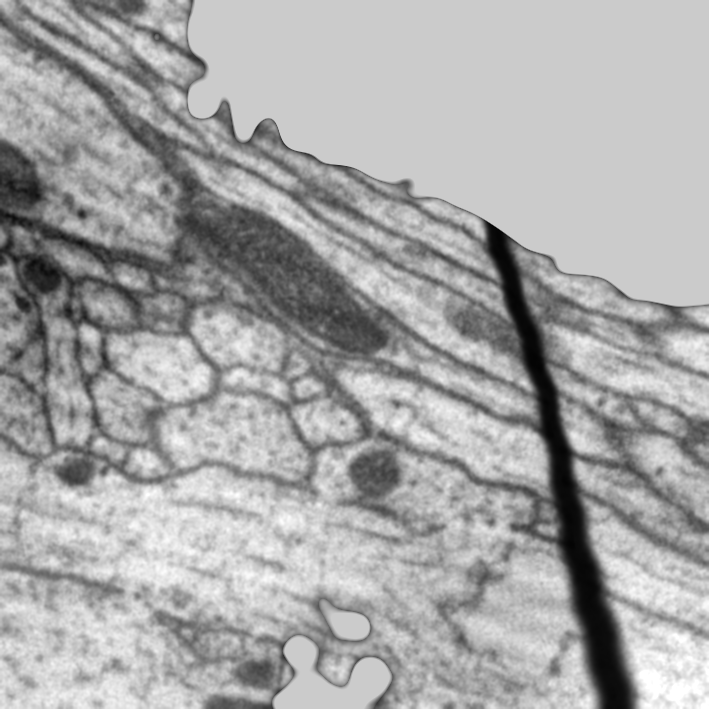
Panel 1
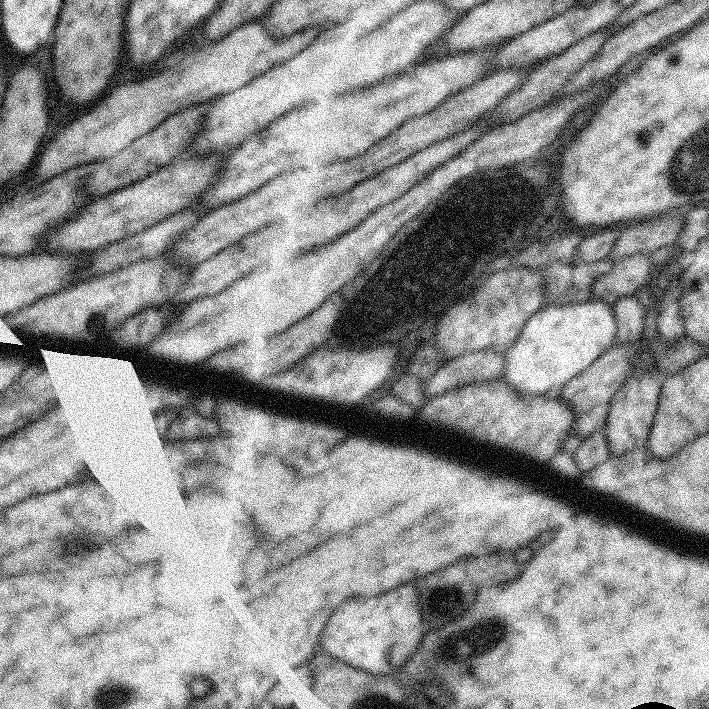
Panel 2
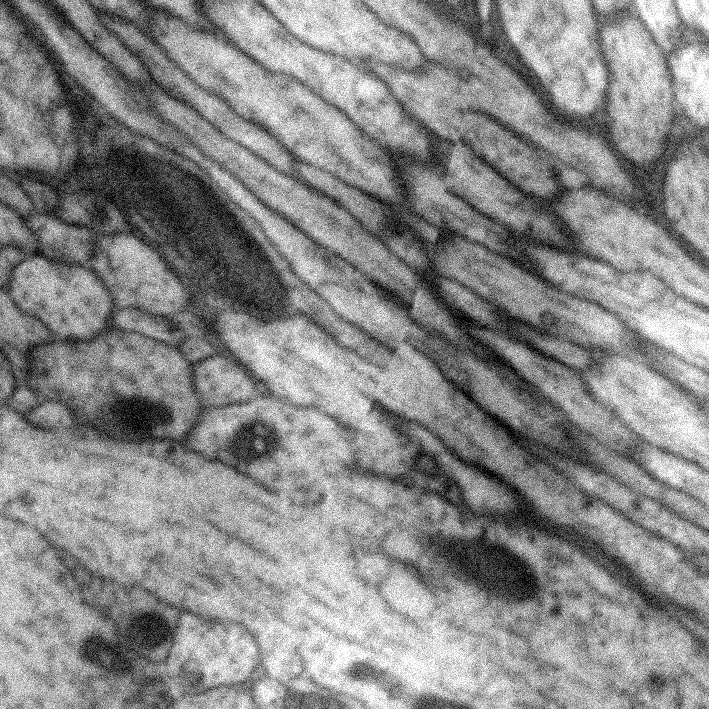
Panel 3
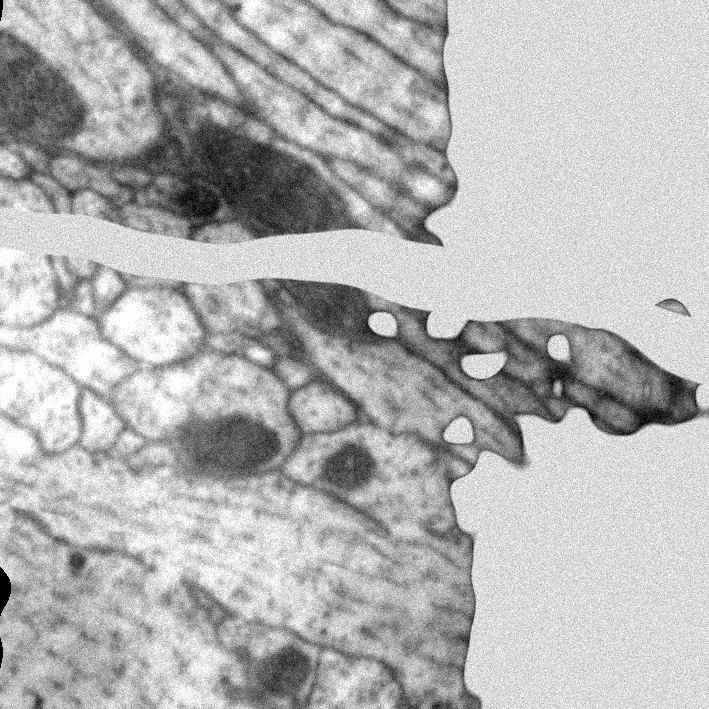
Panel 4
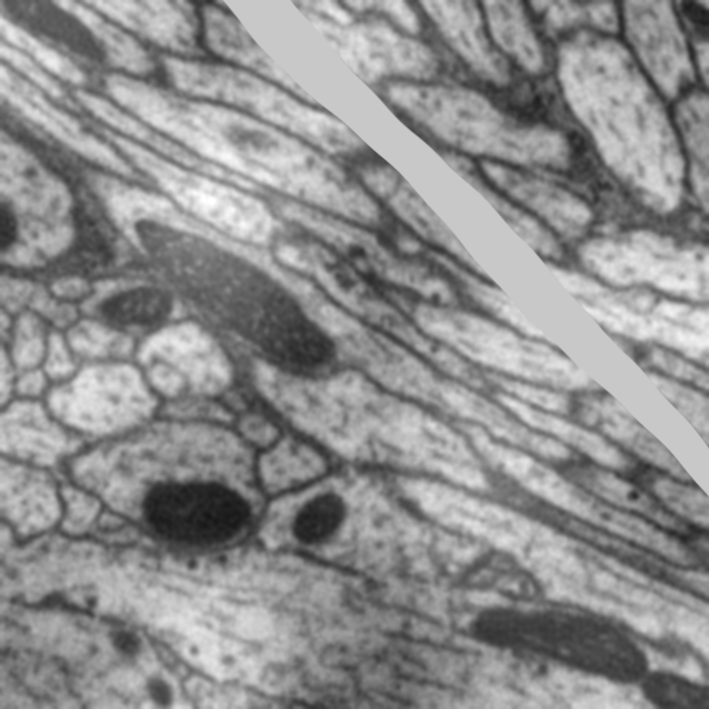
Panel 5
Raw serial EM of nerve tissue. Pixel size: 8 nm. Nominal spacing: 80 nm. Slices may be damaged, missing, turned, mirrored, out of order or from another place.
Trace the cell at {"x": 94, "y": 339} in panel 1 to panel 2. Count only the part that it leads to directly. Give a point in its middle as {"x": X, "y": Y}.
{"x": 630, "y": 316}

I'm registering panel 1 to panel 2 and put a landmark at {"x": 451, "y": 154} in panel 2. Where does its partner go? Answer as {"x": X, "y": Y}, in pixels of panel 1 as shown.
{"x": 281, "y": 193}

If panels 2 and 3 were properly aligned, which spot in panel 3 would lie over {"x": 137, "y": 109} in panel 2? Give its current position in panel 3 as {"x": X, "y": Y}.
{"x": 572, "y": 142}

